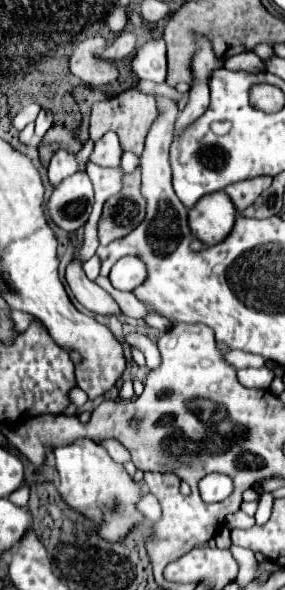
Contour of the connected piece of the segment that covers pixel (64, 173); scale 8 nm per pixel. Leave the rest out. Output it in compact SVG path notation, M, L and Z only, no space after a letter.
M59 150L55 152L55 156L51 158L49 162L49 168L47 168L47 180L51 186L57 186L63 178L71 176L77 172L77 162L75 162L75 156L69 154L67 150Z

